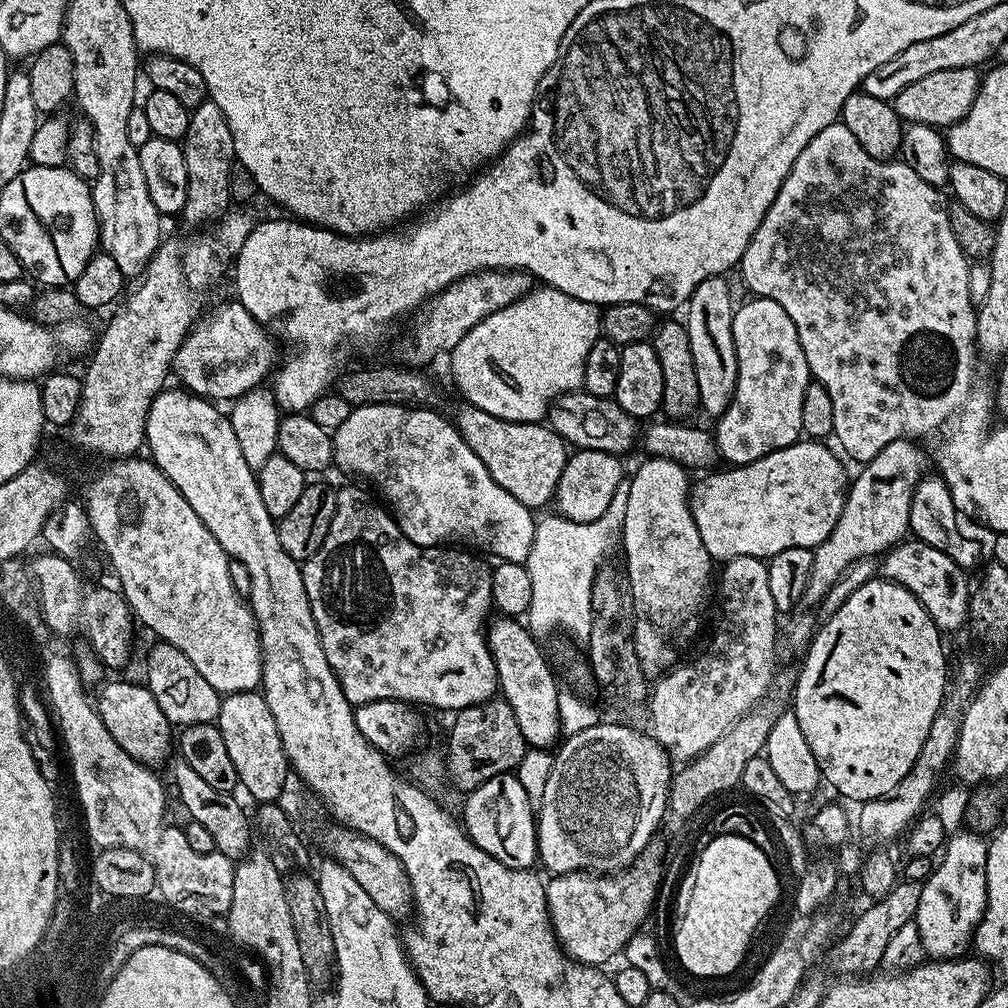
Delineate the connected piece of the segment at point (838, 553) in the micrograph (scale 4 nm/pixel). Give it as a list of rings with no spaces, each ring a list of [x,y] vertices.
[[[895,440],[886,446],[874,459],[867,461],[864,468],[849,483],[848,498],[842,514],[830,530],[830,538],[814,549],[810,578],[806,582],[803,603],[815,606],[838,582],[838,578],[854,562],[864,556],[873,558],[887,553],[909,535],[910,502],[923,470],[930,464],[929,457],[919,443],[910,440]]]

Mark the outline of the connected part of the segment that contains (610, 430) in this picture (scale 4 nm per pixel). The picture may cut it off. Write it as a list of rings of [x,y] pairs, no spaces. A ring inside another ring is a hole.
[[[583,390],[562,394],[548,409],[546,423],[573,449],[589,448],[613,454],[625,454],[638,444],[637,417],[626,414],[615,399],[603,400]]]

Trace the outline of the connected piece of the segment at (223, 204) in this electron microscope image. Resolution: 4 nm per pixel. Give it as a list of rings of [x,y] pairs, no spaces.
[[[207,99],[191,109],[182,147],[186,158],[186,200],[182,218],[188,224],[196,224],[192,226],[204,226],[219,220],[229,207],[230,170],[234,163],[232,131],[226,116],[212,100]]]

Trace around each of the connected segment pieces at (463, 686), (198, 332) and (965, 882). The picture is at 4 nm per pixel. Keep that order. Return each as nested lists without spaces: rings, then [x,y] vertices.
[[[342,487],[337,491],[334,518],[330,521],[326,542],[322,542],[322,546],[318,546],[316,553],[310,559],[303,561],[302,564],[306,598],[310,602],[314,622],[318,626],[322,650],[326,650],[326,662],[330,662],[330,670],[334,670],[334,674],[342,686],[342,694],[354,706],[379,700],[402,700],[413,706],[429,704],[432,708],[445,708],[448,714],[493,699],[497,695],[498,685],[496,663],[488,649],[486,635],[486,625],[490,620],[488,611],[491,613],[494,608],[492,603],[492,568],[490,564],[487,564],[489,561],[483,555],[472,550],[459,552],[456,549],[459,547],[456,546],[423,548],[410,542],[410,538],[406,538],[406,534],[402,534],[402,530],[397,526],[396,517],[371,491],[369,492],[363,492],[360,488],[343,489]]]
[[[229,300],[229,304],[218,305],[209,316],[207,313],[196,321],[172,359],[175,379],[177,376],[181,380],[177,381],[195,396],[213,402],[235,402],[251,388],[261,387],[278,364],[273,333],[258,323],[239,300]]]
[[[963,831],[957,836],[947,837],[938,863],[933,867],[928,879],[920,884],[918,910],[914,922],[918,926],[924,951],[933,960],[954,960],[963,957],[967,953],[964,951],[973,943],[974,933],[988,905],[986,896],[988,840],[981,833]]]

